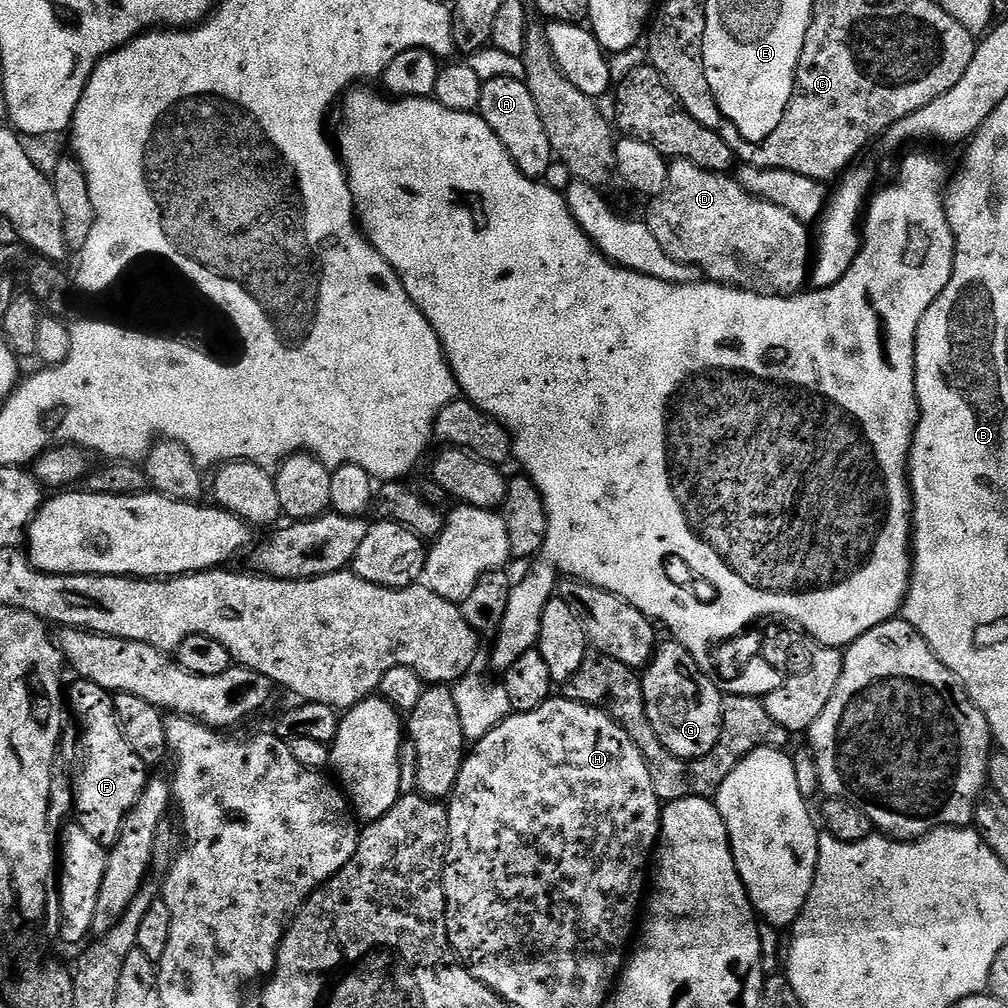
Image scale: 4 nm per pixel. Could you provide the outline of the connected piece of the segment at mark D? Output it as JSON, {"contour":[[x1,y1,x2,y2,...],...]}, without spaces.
{"contour":[[672,160,668,166,668,177,666,178,666,190,662,190,660,196,651,197,646,215,648,228,658,238,658,246,670,254,678,262,686,262,690,266,698,266,704,271,705,277,709,281,718,284,727,284,729,288,744,288,747,292,757,292,763,296,794,296,797,295,809,283,810,280,810,257,813,255,814,248,810,243,809,225,803,224,794,214,790,214,782,206,771,204,769,200,762,200,759,196,751,196,750,193,740,185,739,179,722,172,711,172,702,166,698,166,689,160]]}

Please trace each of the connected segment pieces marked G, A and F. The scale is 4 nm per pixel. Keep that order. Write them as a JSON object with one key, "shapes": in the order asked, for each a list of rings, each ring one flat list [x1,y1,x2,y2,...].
{"shapes":[[[679,642,667,643,661,643,657,647,652,663,642,672,640,685,644,691,646,714,650,718,650,726,654,726,654,734,658,734,658,742,662,742,662,746,666,746,670,754,683,760,697,760,710,754,710,750,714,750,718,742,726,715,726,700,721,688,710,682,710,678,706,678,700,664,694,662,685,645]],[[494,78,485,80,482,86,482,98,478,114,498,134,498,142,506,146,512,161,530,179,543,181,554,163,550,138,546,138,546,126,542,126,542,118,538,118,538,106,534,106,534,98,530,98,530,90,523,80,514,78]],[[77,679,75,683,67,689,66,704,71,719,73,716,80,727,84,761,80,764,80,777,77,775,74,780,74,820,94,842,108,850,118,842,126,814,143,794,150,779,150,768,130,750,130,742,122,734,113,693,89,680]]]}

